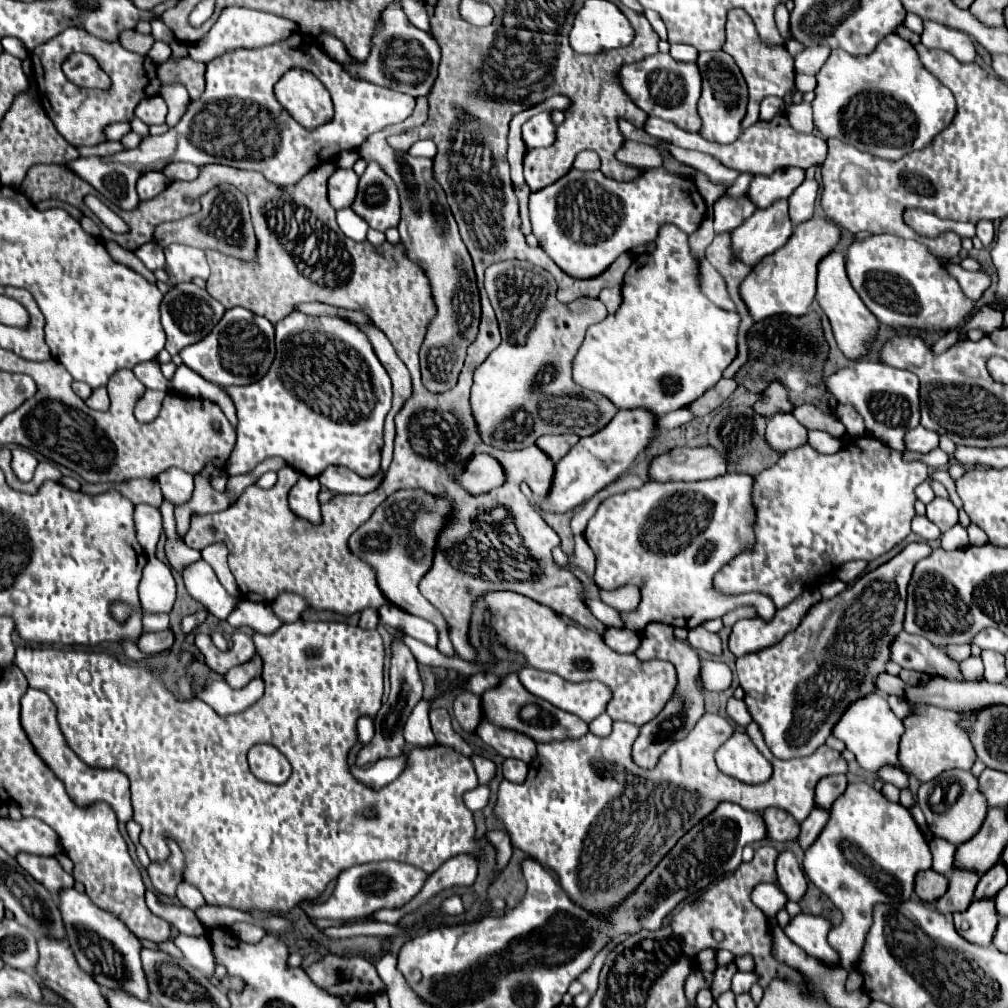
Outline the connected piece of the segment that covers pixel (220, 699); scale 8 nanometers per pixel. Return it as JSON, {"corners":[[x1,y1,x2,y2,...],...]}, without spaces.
{"corners":[[261,677,253,679,247,687,235,691,231,689,223,679,208,684,201,693,197,693,199,699,203,699,207,705,215,709,217,715,227,717,233,713,245,711,249,705,253,705,263,695,263,681]]}

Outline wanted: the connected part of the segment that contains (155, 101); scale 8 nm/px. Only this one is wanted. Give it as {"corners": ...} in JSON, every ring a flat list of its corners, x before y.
{"corners":[[149,97,137,105,135,115,147,125,159,125,159,123,165,123,167,105,161,97]]}

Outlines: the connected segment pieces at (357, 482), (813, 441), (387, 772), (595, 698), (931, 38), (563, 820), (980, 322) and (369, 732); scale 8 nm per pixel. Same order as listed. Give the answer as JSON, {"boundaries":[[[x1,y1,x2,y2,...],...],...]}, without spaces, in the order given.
{"boundaries":[[[327,467,327,471,323,471,323,475,319,475,319,483,335,493,369,493,373,489,377,489,377,485,381,483,381,473,371,477,371,479,363,479,359,475,355,475,353,471,347,471,347,467]],[[809,431,809,445,815,447,819,453,837,453,841,439,825,433,825,431]],[[405,755,395,757,395,759,377,761,365,769,357,767,357,765,349,767,349,771,351,771,351,775,355,775,355,779,359,779,361,783,365,783,367,787,371,787,375,791,385,787,387,783,395,781,403,769,405,769]],[[521,667,517,671,519,675,519,681,523,683,523,687,533,693,535,697,541,697,545,701,549,701,551,705,559,707,561,711,567,711,567,713,573,713,577,715,579,719,583,719,585,723,591,723,595,717,599,717,601,713,605,713,605,707,607,703,611,701,611,689,605,685,605,683,599,683,599,681,583,681,583,683,569,683,565,679,561,679,559,675,555,673,549,673,549,671,539,671,539,669,533,669,533,667]],[[925,21,921,43,929,49,951,51,951,55,955,55,955,59,961,59,963,63,973,63,977,59,975,43,969,35,965,35,963,31,955,31,955,29,937,25,935,21]],[[705,713,701,721,689,731,685,739,675,741,657,761,657,765,649,769,641,769,631,759,633,741,639,735,639,727,631,723,617,721,609,737,597,737,593,733,583,735,581,739,565,739,537,745,537,757,529,765,529,775,525,783,503,781,499,785,495,815,509,831,511,841,517,849,523,849,539,863,551,867,567,895,581,907,587,907,593,913,607,913,617,903,621,903,639,883,641,879,673,849,677,839,681,839,695,823,705,819,709,811,713,811,719,803,729,801,737,803,747,811,763,811,769,807,779,807,789,811,797,821,807,819,811,809,815,807,815,785,821,777,847,773,847,761,839,751,823,745,813,755,795,757,795,759,777,759,763,741,757,723,747,727,749,737,757,747,761,747,763,755,773,765,773,775,769,781,759,785,747,785,733,777,721,773,715,765,715,751,733,735,733,725,721,717]],[[983,307,975,312,967,329,983,329,985,333,993,333,995,329,1001,328,1002,323,1003,313]],[[361,717,357,721,357,739,367,745,373,739,373,717]]]}

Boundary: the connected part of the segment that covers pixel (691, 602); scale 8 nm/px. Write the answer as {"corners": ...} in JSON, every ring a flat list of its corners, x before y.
{"corners":[[727,473,723,477,695,483,647,481,641,489,611,495,599,505,597,513,589,519,585,529,585,539,597,557,595,583,599,589,607,591,631,583,641,591,639,607,631,613,621,613,625,629,639,633,649,623,693,629,709,619,723,617,727,611,741,605,753,605,757,609,757,615,763,619,771,619,771,615,775,615,775,605,767,595,727,595,715,591,713,587,715,573,725,567,733,555,749,551,755,545,755,503,751,495,753,481,755,477,747,473]]}

